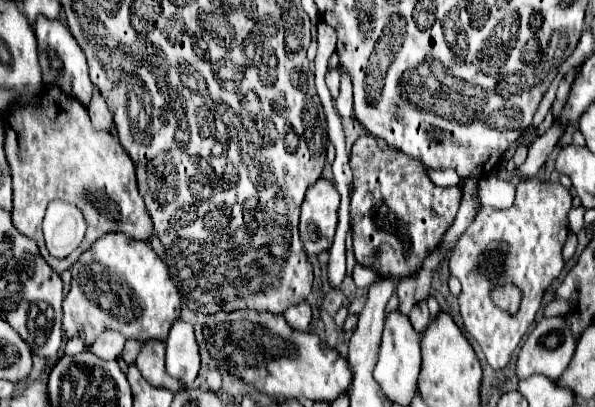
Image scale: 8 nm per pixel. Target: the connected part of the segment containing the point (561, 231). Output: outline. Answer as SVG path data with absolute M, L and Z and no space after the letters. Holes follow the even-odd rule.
M522 178L516 184L516 198L514 204L506 210L496 210L496 208L482 208L474 222L468 226L466 234L462 234L458 242L458 250L452 252L448 264L450 264L450 274L458 276L462 282L462 292L458 296L460 304L460 314L464 318L464 326L468 334L480 344L488 364L494 370L504 370L510 360L514 350L518 348L522 336L528 332L528 328L534 324L536 312L542 306L542 298L546 290L552 286L552 282L560 276L564 268L562 260L562 244L568 236L568 212L572 208L572 194L566 190L560 182L550 182L550 180L540 180L540 178ZM496 284L516 284L522 290L522 304L516 314L508 314L496 306L492 306L490 300L490 290Z

